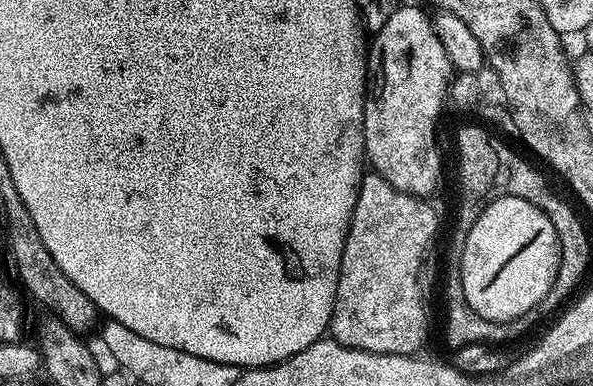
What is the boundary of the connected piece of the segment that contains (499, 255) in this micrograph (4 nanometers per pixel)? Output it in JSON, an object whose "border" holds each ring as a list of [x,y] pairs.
{"border":[[[498,198],[493,200],[477,216],[473,228],[469,228],[469,236],[465,242],[464,255],[461,256],[460,278],[464,285],[463,296],[473,312],[477,312],[485,320],[512,322],[523,313],[535,309],[546,293],[559,271],[559,241],[557,232],[541,212],[529,200],[524,198]]]}

